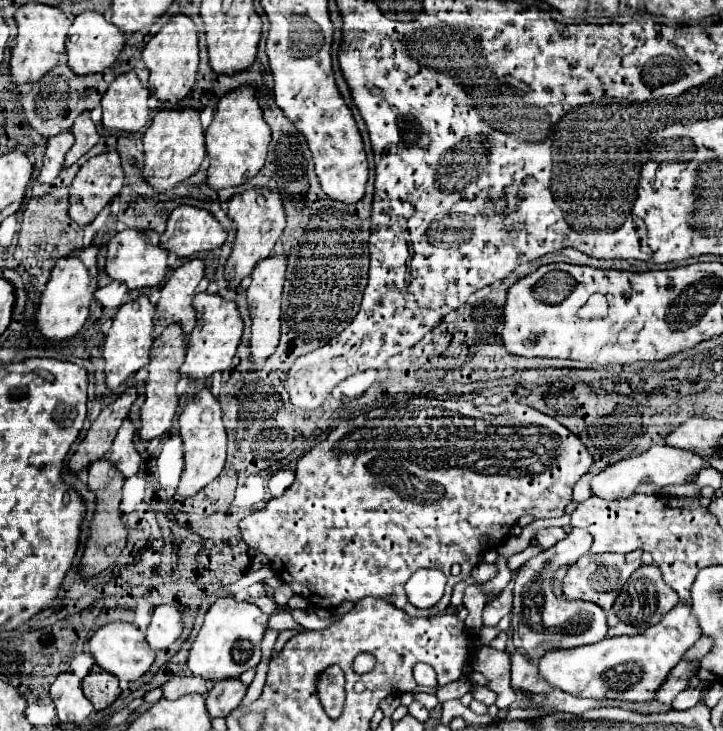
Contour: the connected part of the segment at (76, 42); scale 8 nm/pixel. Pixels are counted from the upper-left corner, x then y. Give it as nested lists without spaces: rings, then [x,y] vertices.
[[[95,12],[79,14],[67,32],[67,66],[73,70],[73,74],[79,76],[103,72],[117,60],[123,46],[125,46],[125,36],[117,30],[115,24],[107,22],[105,16]]]

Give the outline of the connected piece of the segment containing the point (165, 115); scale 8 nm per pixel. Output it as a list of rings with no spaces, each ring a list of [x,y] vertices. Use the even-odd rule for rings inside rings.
[[[193,108],[157,112],[151,126],[143,134],[143,148],[145,164],[141,176],[157,192],[167,192],[175,184],[187,180],[205,160],[205,134],[199,124],[199,112]]]

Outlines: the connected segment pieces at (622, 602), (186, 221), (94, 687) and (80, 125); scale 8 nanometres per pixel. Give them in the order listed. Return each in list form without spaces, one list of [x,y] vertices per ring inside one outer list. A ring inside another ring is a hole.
[[[651,564],[651,566],[641,566],[639,570],[635,570],[635,574],[631,574],[627,584],[615,598],[613,612],[625,624],[647,628],[647,626],[655,626],[675,604],[677,604],[677,592],[663,582],[661,570],[655,564]]]
[[[179,206],[169,214],[159,246],[173,252],[177,258],[191,258],[197,252],[215,250],[225,240],[227,232],[211,212],[193,206]]]
[[[93,666],[91,674],[83,678],[83,694],[95,706],[95,710],[105,710],[121,694],[119,680],[113,674],[107,674],[103,668]]]
[[[89,112],[81,114],[73,128],[71,128],[73,136],[75,136],[75,144],[71,146],[71,150],[67,152],[67,158],[65,158],[65,166],[63,168],[69,168],[71,164],[75,164],[85,152],[89,152],[97,142],[99,142],[99,134],[97,134],[97,126],[93,124],[93,120],[89,118]]]

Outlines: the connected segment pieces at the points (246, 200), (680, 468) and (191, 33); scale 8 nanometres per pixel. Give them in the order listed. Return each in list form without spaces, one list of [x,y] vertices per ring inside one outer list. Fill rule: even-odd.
[[[257,190],[235,194],[227,202],[227,216],[235,222],[237,236],[233,240],[231,256],[227,258],[227,264],[225,264],[225,280],[227,280],[229,288],[237,288],[237,286],[241,286],[241,280],[253,272],[257,262],[261,262],[263,258],[267,258],[271,254],[275,242],[283,234],[285,212],[283,212],[281,194],[279,192],[257,192]],[[263,224],[271,224],[271,230],[263,232],[261,230]]]
[[[653,446],[647,452],[633,456],[633,458],[623,458],[617,464],[607,466],[603,472],[591,478],[591,494],[599,496],[603,500],[623,500],[635,494],[635,488],[643,482],[645,476],[653,480],[657,486],[671,486],[671,484],[685,484],[689,474],[701,470],[701,458],[695,452],[689,450],[679,450],[673,446]]]
[[[173,16],[169,24],[161,28],[157,36],[149,40],[143,50],[143,62],[149,70],[149,92],[159,102],[177,104],[185,100],[195,84],[197,64],[199,64],[199,48],[197,48],[197,28],[189,16]]]

